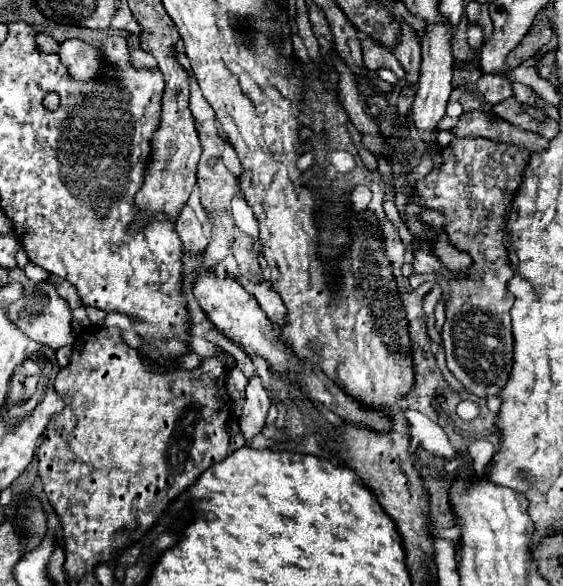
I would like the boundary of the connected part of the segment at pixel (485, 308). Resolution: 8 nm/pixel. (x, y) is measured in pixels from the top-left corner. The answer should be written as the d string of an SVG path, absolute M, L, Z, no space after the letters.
M455 136L453 138L453 142L449 144L449 146L445 146L445 148L441 148L441 156L443 156L443 162L441 162L441 166L437 166L437 168L433 168L423 180L419 180L417 182L417 194L419 194L419 202L415 202L415 204L407 204L407 226L409 226L409 232L413 234L413 236L417 236L419 240L421 240L421 250L417 252L417 256L415 256L415 264L413 264L413 272L425 272L425 274L433 274L433 272L439 272L439 274L443 274L443 276L447 276L445 274L445 268L441 268L441 264L439 264L439 260L433 256L433 252L429 250L429 242L431 242L431 238L433 238L433 232L429 230L429 228L425 228L425 224L417 218L417 210L421 210L421 208L435 208L435 210L439 210L439 212L443 212L445 214L445 218L447 218L447 222L445 222L445 230L449 232L449 238L451 238L451 244L453 246L457 246L459 250L465 250L465 252L469 252L471 254L471 258L473 258L473 268L471 268L471 280L451 280L449 276L447 276L447 280L449 280L449 288L451 288L451 300L447 302L447 320L445 320L445 326L443 326L443 330L441 330L441 336L443 336L443 348L445 348L445 354L447 354L447 368L453 372L453 376L471 392L471 394L475 394L475 396L479 396L479 398L489 398L489 396L495 396L495 394L499 394L501 390L503 390L503 386L507 384L507 380L509 380L509 372L511 372L511 364L513 364L513 334L511 334L511 316L509 316L509 310L511 310L511 306L513 306L513 296L509 294L509 290L507 290L507 280L513 276L513 270L511 270L511 266L509 266L509 256L507 256L507 248L505 248L505 222L507 222L507 210L509 210L509 204L511 204L511 200L513 200L513 196L515 196L515 191L517 190L517 186L521 184L521 170L527 166L527 160L529 160L529 152L527 152L527 148L521 148L521 146L515 146L515 144L503 144L503 142L495 142L495 140L491 140L491 138L461 138L461 136Z

